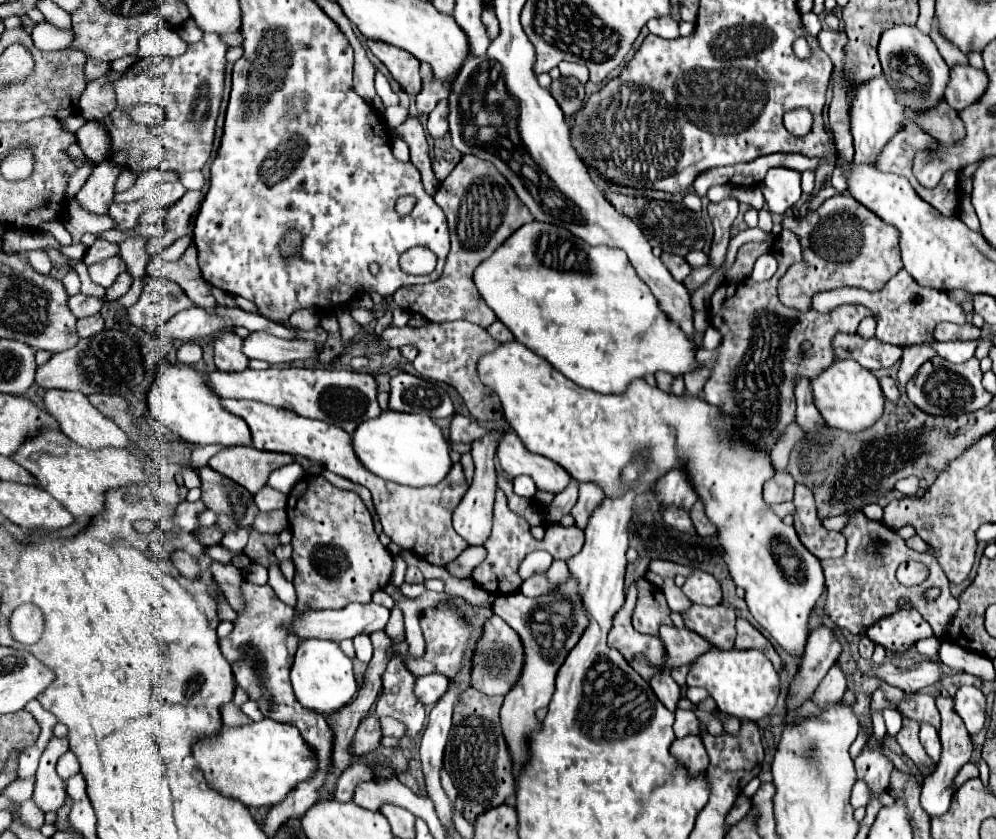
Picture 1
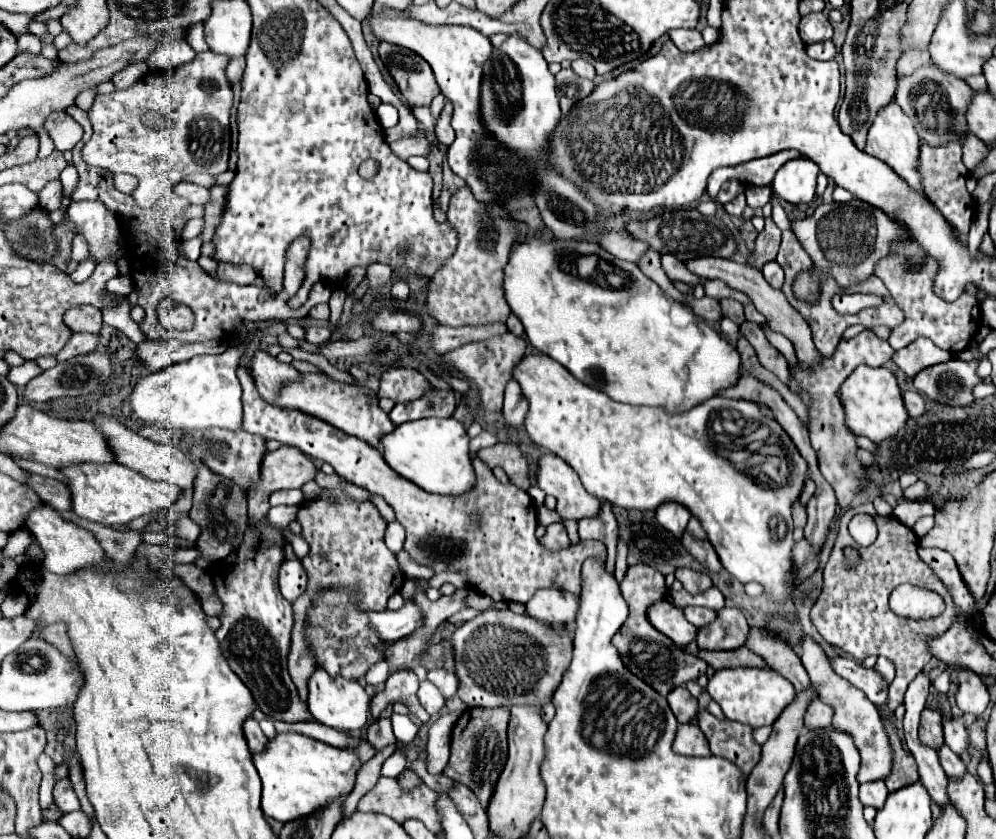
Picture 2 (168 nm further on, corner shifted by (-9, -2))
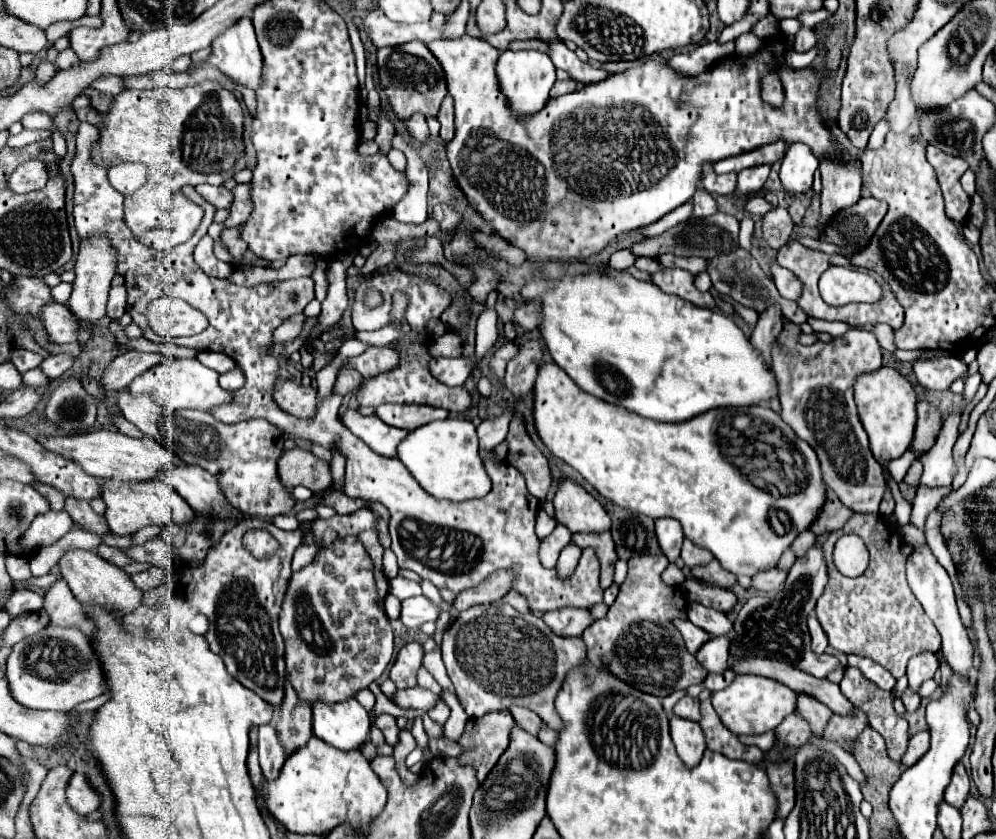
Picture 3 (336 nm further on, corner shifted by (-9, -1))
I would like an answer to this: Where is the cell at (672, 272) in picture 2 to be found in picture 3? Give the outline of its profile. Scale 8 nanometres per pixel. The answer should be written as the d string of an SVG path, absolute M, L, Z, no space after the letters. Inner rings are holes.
M638 257L636 259L636 267L642 271L648 271L648 273L658 273L658 265L660 265L660 261L652 259L652 257Z

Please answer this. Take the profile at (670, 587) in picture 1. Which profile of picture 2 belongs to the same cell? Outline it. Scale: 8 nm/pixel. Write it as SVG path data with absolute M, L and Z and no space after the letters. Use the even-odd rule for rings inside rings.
M684 608L684 616L688 622L692 622L698 628L708 626L716 620L716 612L710 608Z

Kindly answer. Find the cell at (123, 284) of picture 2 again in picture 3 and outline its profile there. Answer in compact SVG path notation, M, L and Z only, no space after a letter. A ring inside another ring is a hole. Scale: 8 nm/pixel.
M118 285L110 289L110 297L108 297L108 317L110 319L120 319L124 315L126 309L126 287Z

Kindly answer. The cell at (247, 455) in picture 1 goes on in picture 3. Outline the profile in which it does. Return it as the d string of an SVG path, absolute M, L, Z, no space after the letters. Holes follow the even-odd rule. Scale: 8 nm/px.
M300 447L284 451L278 459L278 477L286 489L302 485L314 493L326 491L332 487L330 467L320 461L320 479L318 479L318 459Z

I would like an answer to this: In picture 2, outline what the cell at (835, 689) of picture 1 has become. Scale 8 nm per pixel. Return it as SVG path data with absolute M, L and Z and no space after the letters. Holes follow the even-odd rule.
M814 698L810 702L810 706L806 708L806 714L804 714L806 730L828 728L832 722L832 714L834 714L834 710L830 710L830 706L826 706L820 698Z

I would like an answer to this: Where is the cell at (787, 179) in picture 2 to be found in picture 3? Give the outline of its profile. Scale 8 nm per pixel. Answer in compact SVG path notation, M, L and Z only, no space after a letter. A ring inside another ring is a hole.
M802 143L790 145L782 159L782 167L780 167L782 187L790 193L810 191L816 169L818 169L818 159L810 151L810 147Z

